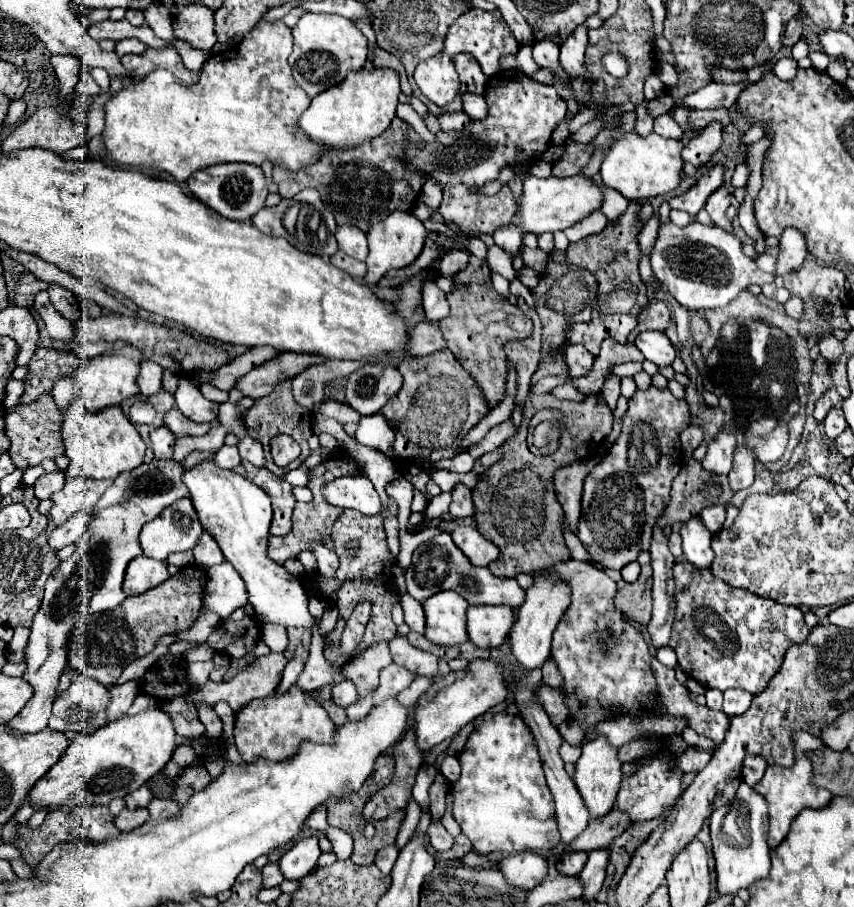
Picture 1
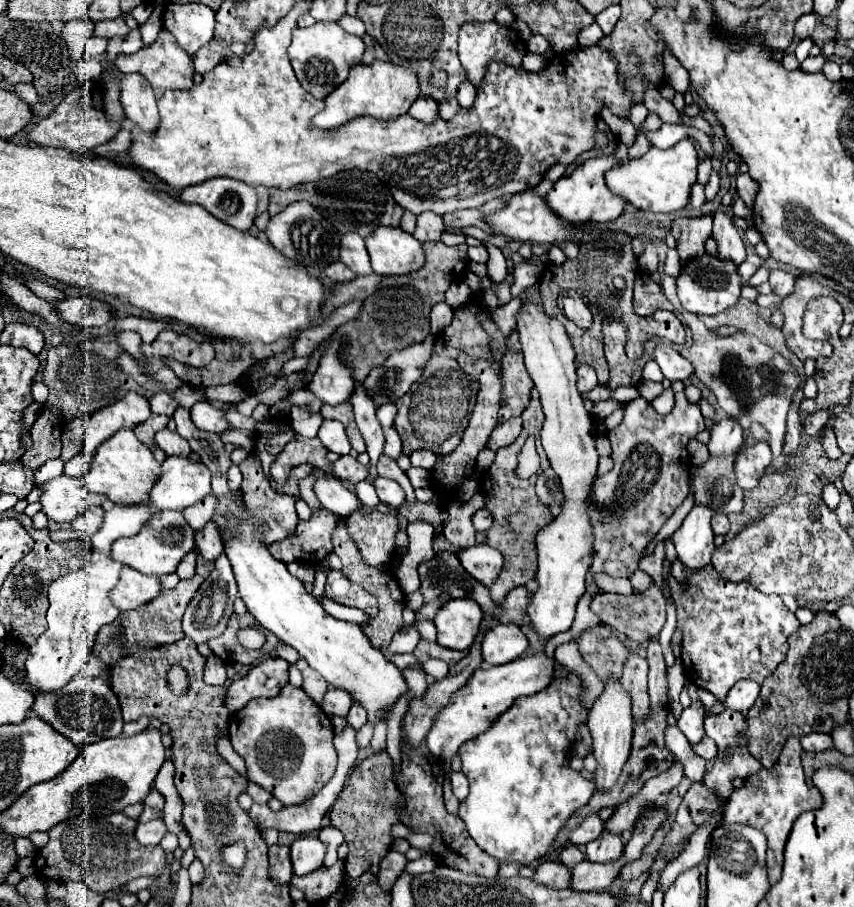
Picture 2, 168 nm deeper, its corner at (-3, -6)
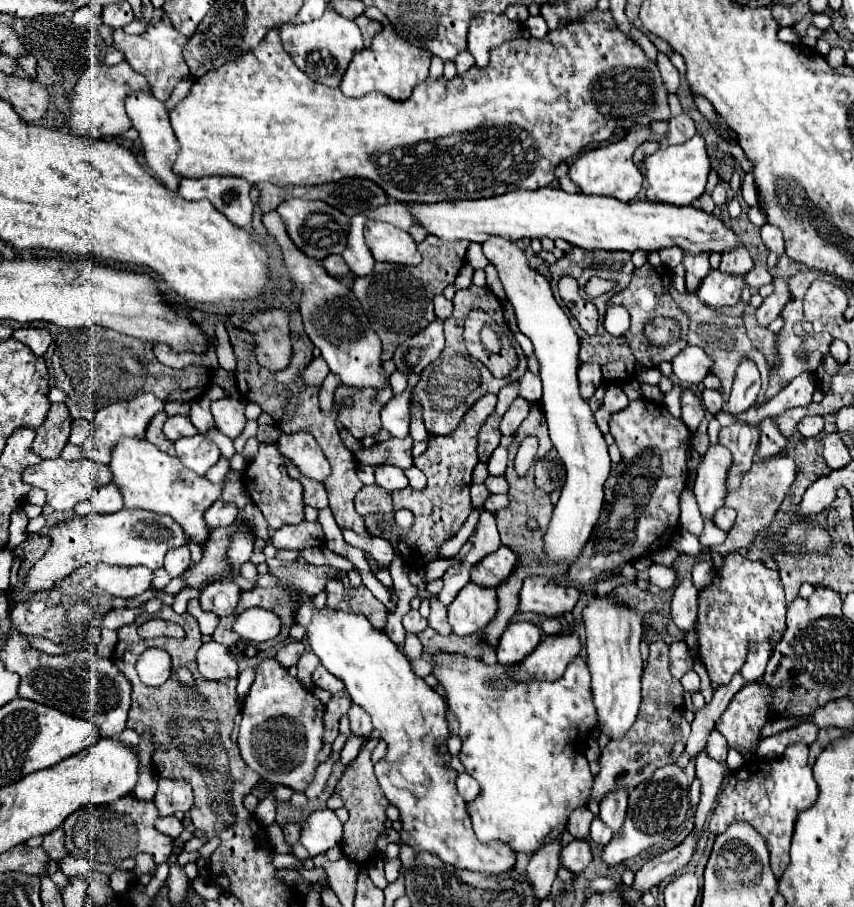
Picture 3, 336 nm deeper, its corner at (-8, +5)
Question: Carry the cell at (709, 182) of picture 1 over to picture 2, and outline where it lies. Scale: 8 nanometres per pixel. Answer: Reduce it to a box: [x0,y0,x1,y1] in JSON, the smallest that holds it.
[672,216,712,258]

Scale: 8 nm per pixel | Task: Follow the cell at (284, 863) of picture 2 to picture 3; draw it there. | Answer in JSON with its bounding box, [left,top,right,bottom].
[283,823,301,845]

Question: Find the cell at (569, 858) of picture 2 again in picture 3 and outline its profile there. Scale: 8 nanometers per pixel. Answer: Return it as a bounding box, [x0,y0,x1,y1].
[567,807,595,841]

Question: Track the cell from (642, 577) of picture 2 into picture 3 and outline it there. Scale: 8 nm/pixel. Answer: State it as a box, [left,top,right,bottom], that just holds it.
[649,563,677,589]

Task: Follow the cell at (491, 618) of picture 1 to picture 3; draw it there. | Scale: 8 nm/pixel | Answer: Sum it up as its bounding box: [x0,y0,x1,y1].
[497,623,541,665]

